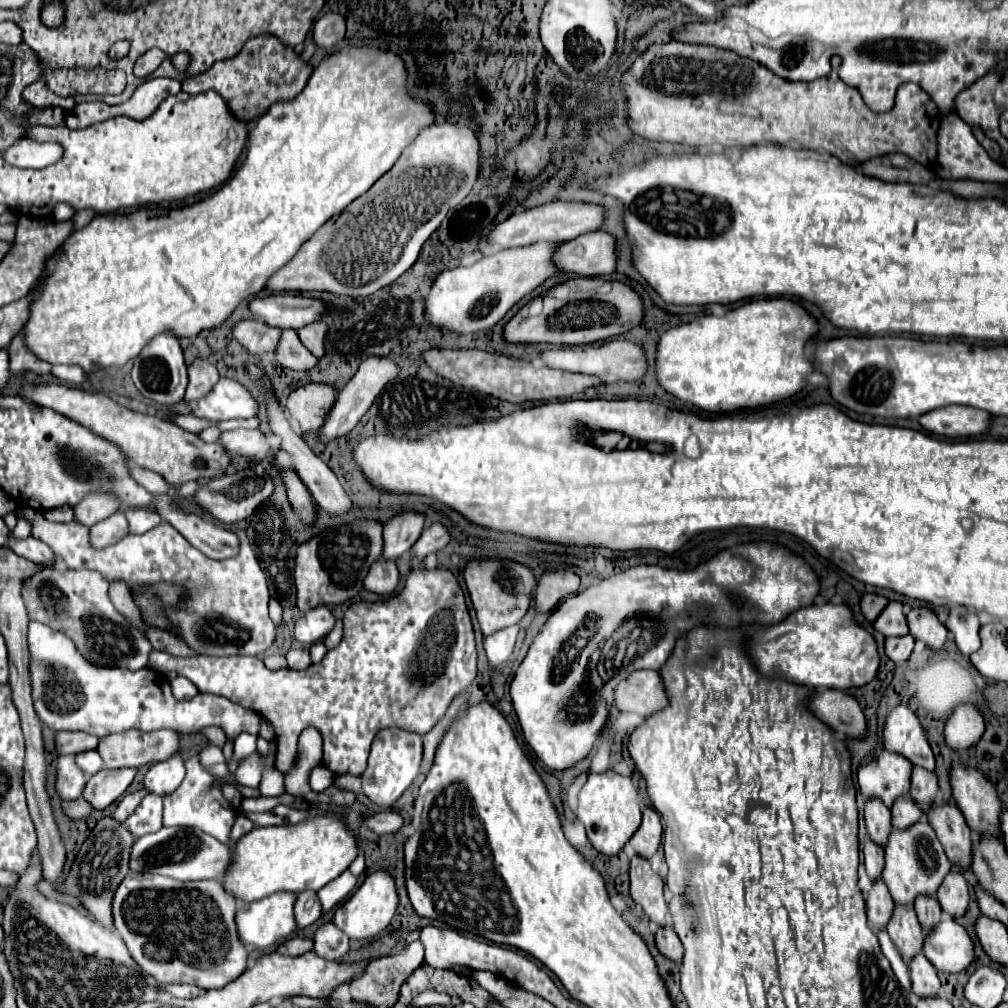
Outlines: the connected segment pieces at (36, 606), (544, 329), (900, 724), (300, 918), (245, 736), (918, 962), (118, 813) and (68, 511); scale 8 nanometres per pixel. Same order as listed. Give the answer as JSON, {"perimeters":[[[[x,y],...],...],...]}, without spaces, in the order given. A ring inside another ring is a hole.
{"perimeters":[[[[41,569],[31,579],[25,579],[23,599],[29,619],[63,631],[75,641],[77,649],[91,663],[101,667],[127,667],[131,671],[143,669],[149,661],[151,643],[141,629],[131,629],[131,623],[119,611],[115,611],[107,589],[109,583],[103,579],[103,575],[99,575],[99,571]],[[61,583],[65,583],[65,587],[61,587]]],[[[575,277],[567,279],[547,293],[527,301],[505,325],[503,325],[503,339],[507,343],[551,343],[551,345],[587,345],[595,341],[603,341],[609,337],[623,335],[637,327],[643,321],[643,299],[641,295],[631,289],[627,283],[621,281],[605,281],[601,277]]],[[[907,705],[895,707],[885,721],[885,749],[903,755],[911,765],[923,767],[927,771],[935,771],[933,751],[923,735],[919,719]]],[[[303,891],[303,895],[297,895],[295,903],[295,919],[297,927],[307,927],[315,923],[321,917],[321,907],[319,907],[319,897],[315,891]]],[[[241,733],[241,735],[235,739],[233,759],[229,761],[229,771],[231,771],[231,773],[235,773],[237,763],[239,763],[243,757],[247,757],[247,755],[249,755],[249,753],[253,753],[253,751],[257,751],[255,741],[257,741],[257,737],[255,737],[255,735],[251,735],[251,733]]],[[[921,953],[909,963],[911,971],[911,991],[917,997],[935,997],[941,991],[941,983],[937,977],[937,969],[929,963],[929,959]]],[[[145,789],[125,795],[125,797],[119,801],[119,805],[117,805],[117,809],[115,809],[113,817],[115,817],[119,823],[123,823],[123,821],[125,821],[125,819],[135,811],[135,807],[141,803],[141,799],[143,799],[145,795],[147,795],[147,791],[145,791]]],[[[59,507],[55,511],[47,511],[47,519],[55,523],[69,523],[73,521],[73,509],[71,507]]]]}

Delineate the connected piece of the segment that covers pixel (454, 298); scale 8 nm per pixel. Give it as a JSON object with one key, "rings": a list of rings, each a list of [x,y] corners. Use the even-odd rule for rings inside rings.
{"rings":[[[563,241],[503,249],[495,255],[479,259],[469,267],[443,271],[427,295],[425,319],[437,327],[449,327],[457,333],[475,333],[493,327],[517,301],[521,301],[549,277],[561,273],[555,265],[555,251],[559,245],[563,245]]]}

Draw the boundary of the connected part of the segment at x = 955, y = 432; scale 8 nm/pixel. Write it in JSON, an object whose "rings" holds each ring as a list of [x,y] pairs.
{"rings":[[[949,405],[921,415],[919,423],[929,433],[943,435],[949,439],[961,439],[987,435],[987,423],[991,423],[991,419],[993,415],[989,411],[965,405]]]}

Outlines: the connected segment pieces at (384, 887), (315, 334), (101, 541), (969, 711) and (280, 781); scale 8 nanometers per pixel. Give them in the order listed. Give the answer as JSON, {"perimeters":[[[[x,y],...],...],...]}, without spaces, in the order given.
{"perimeters":[[[[375,871],[371,873],[363,885],[335,911],[333,923],[345,931],[349,935],[349,939],[371,939],[375,935],[379,935],[383,929],[387,929],[387,925],[391,923],[395,911],[399,905],[399,897],[397,897],[397,887],[395,887],[395,879],[389,871]]],[[[315,321],[311,325],[305,325],[297,331],[301,343],[305,343],[305,347],[317,355],[319,359],[323,357],[323,339],[327,337],[327,325],[323,321]]],[[[121,511],[95,523],[89,531],[91,531],[91,547],[95,547],[95,549],[109,547],[111,543],[117,543],[119,539],[123,539],[129,533],[127,531],[127,519]]],[[[959,703],[945,721],[945,745],[965,751],[979,743],[979,735],[983,735],[983,715],[973,703]]],[[[274,767],[267,768],[261,779],[259,790],[263,796],[276,797],[282,795],[285,791],[283,775]]]]}

